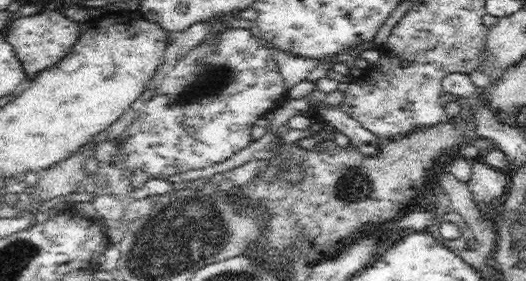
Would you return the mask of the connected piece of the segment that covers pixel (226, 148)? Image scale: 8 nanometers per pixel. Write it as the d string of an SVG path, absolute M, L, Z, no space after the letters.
M233 26L233 28L223 33L223 38L221 38L221 41L217 44L215 52L210 52L208 46L199 46L199 48L195 47L189 51L183 59L177 60L175 68L169 71L165 76L163 83L155 90L152 99L149 102L137 106L140 111L140 116L135 119L124 132L124 157L127 159L128 167L132 169L132 172L134 169L139 168L148 173L149 177L159 178L163 175L175 175L187 169L200 169L208 165L213 165L214 163L222 162L232 154L247 147L253 140L251 137L251 128L269 112L272 112L283 104L286 91L288 90L276 61L272 58L266 46L263 46L263 42L264 41L258 40L258 38L253 36L249 29Z

